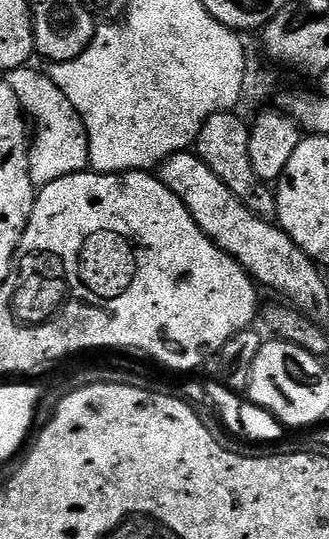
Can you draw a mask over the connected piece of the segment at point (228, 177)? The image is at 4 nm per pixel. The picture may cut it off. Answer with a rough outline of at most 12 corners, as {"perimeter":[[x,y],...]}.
{"perimeter":[[236,111],[207,118],[196,155],[264,220],[277,214],[274,189],[258,180],[250,125]]}

